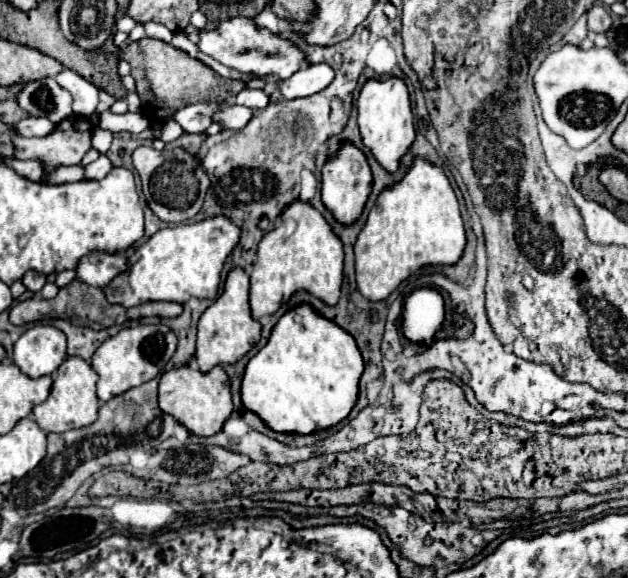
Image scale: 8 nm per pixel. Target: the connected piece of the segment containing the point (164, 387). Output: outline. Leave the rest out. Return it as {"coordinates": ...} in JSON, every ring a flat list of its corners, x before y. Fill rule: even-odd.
{"coordinates":[[188,366,164,372,158,386,158,404,164,414,170,414,186,426,186,430,194,436,214,436,222,430,224,422,232,414,232,400,230,400,230,386,228,376,222,366,212,368,208,374,200,370,192,370]]}

